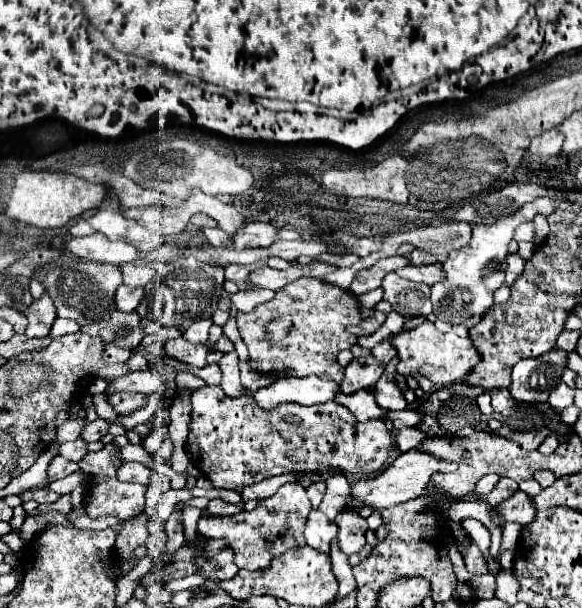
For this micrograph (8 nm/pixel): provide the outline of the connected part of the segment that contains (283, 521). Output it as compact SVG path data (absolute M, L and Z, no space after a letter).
M300 482L284 484L274 496L258 500L252 512L242 510L238 516L206 516L198 520L198 532L206 538L222 538L234 550L234 562L244 570L264 570L280 554L304 544L304 526L312 504Z

